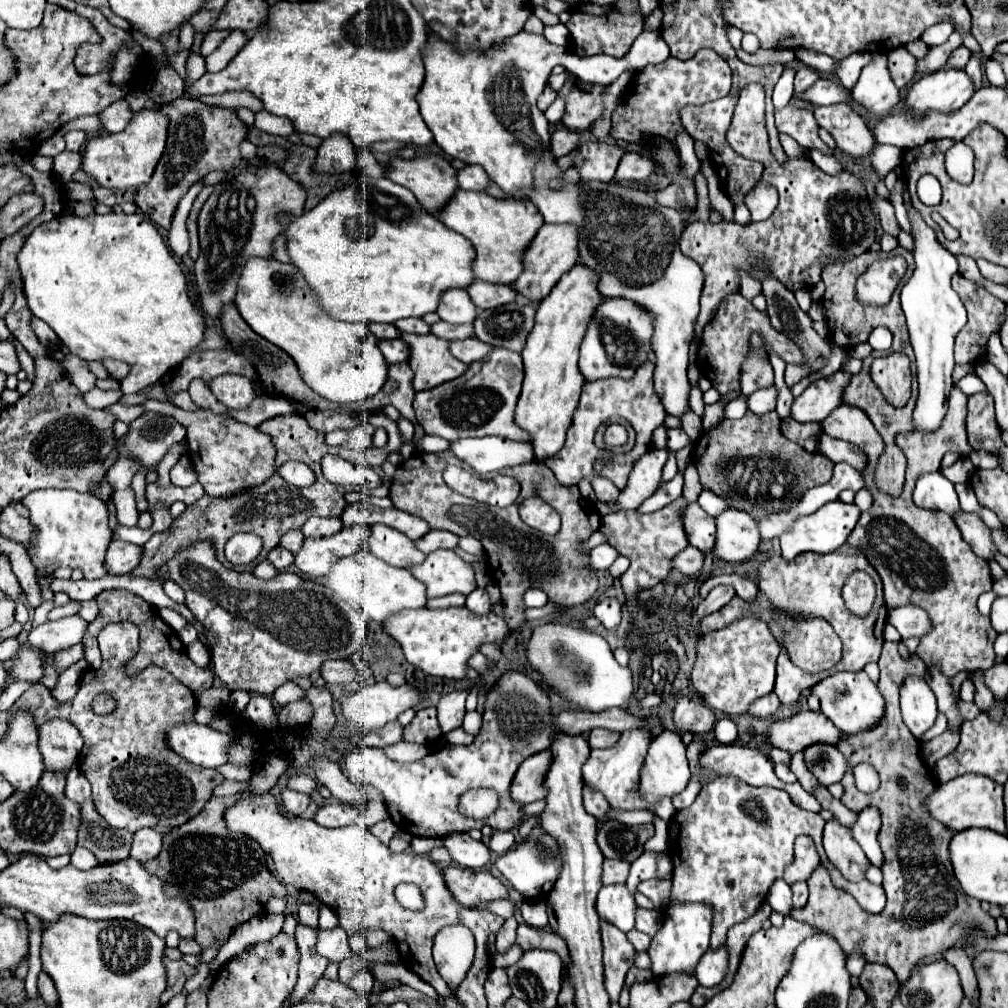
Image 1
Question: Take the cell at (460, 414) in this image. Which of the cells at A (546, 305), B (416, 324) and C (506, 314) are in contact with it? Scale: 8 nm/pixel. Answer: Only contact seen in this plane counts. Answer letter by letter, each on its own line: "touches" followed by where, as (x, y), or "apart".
A: touches (518, 399)
B: apart
C: touches (507, 349)

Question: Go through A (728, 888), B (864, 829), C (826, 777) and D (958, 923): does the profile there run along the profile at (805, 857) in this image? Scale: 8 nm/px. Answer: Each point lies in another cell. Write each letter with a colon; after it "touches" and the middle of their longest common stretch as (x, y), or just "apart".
A: touches (794, 853)
B: apart
C: apart
D: touches (813, 872)

